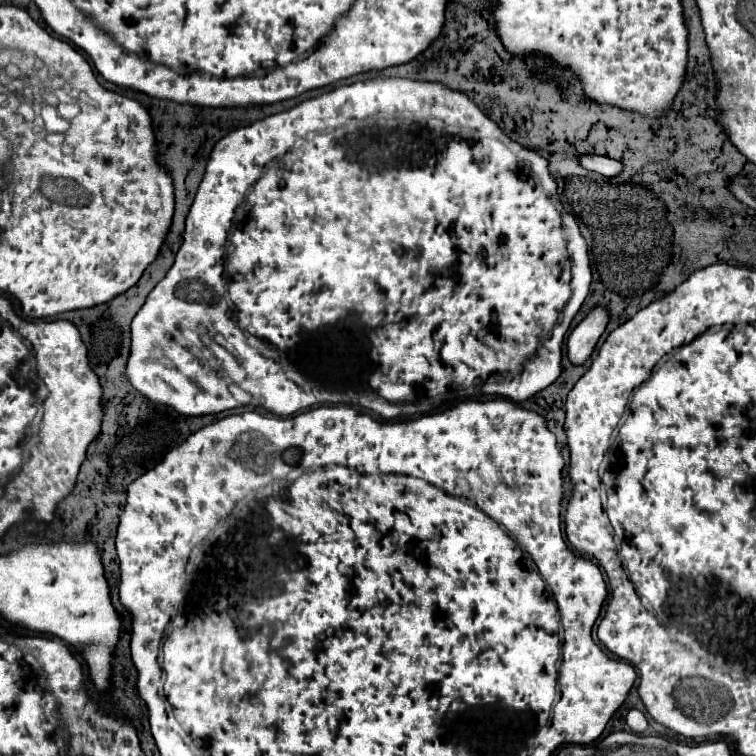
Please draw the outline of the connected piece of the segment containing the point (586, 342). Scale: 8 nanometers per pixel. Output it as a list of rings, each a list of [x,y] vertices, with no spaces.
[[[594,308],[568,336],[566,342],[566,354],[572,366],[582,366],[594,352],[602,332],[608,324],[608,312],[606,308]]]

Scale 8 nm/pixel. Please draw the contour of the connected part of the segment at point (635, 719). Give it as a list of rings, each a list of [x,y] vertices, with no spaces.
[[[636,708],[628,710],[628,714],[626,714],[626,724],[632,728],[632,732],[638,732],[638,734],[648,728],[646,716],[644,716],[640,710],[636,710]]]

